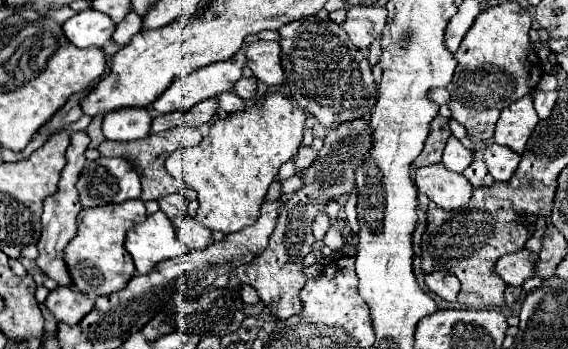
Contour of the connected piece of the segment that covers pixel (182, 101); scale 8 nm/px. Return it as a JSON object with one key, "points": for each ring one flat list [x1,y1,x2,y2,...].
{"points":[[239,50,235,58,227,62,209,64,203,70,195,70,195,74,187,74,185,78,175,80,163,96,159,96,153,108,159,114,167,112,187,112,197,102,209,100,225,90,233,90,233,84,241,78,241,68,245,66,245,50]]}

